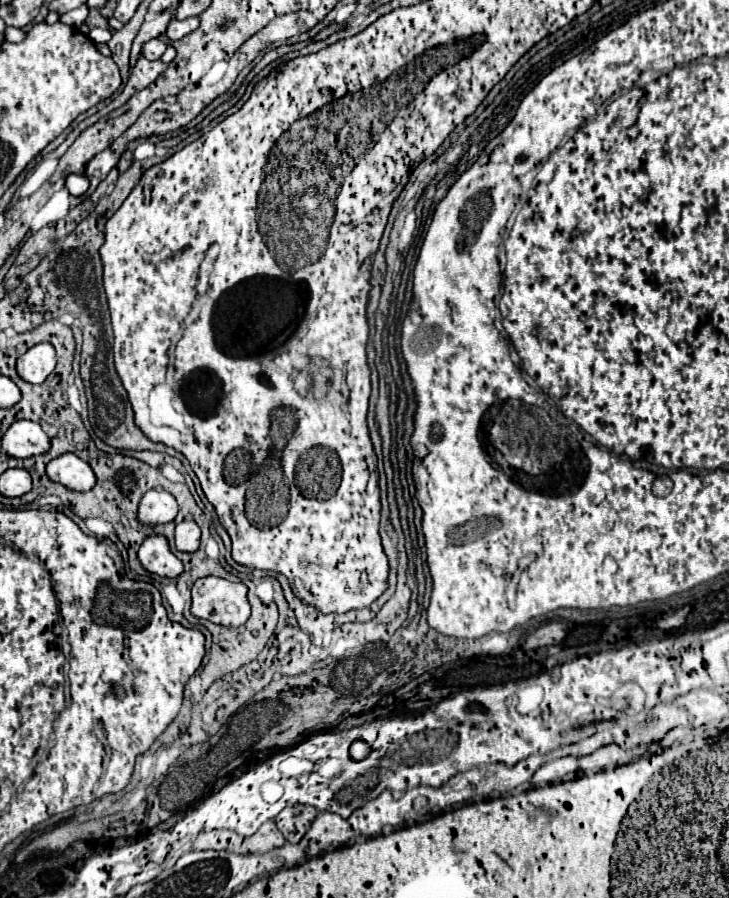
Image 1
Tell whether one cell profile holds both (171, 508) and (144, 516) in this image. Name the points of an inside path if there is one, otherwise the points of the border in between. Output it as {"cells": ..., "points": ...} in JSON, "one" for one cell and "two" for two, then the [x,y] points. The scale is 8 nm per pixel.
{"cells":"one","points":[[158,510]]}

